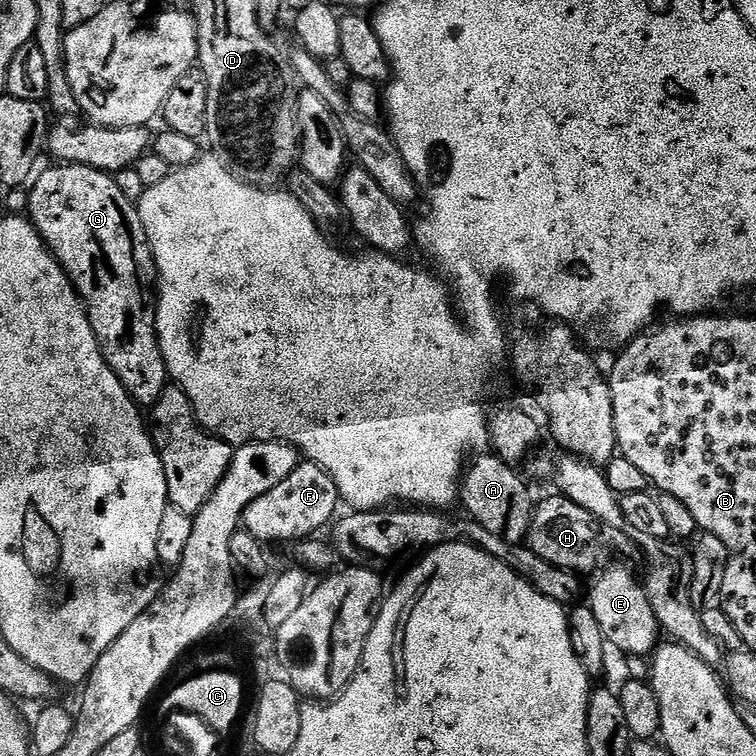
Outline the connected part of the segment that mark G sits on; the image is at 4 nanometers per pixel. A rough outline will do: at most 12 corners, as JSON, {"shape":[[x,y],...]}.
{"shape":[[57,163],[27,215],[137,405],[169,387],[156,263],[115,175]]}

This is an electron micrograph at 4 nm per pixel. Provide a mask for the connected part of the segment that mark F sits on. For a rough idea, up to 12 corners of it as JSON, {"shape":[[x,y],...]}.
{"shape":[[314,463],[244,508],[242,528],[264,546],[323,533],[341,507]]}

